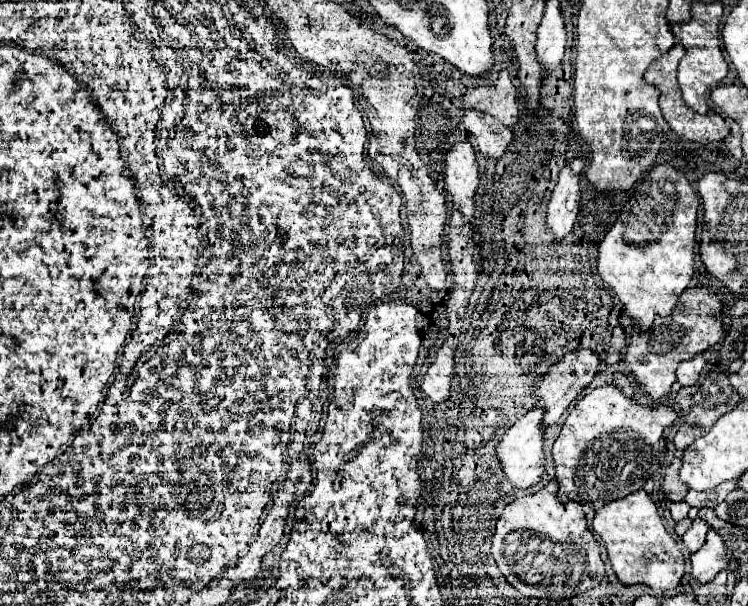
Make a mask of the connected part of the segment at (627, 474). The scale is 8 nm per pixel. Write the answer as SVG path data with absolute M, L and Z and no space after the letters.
M601 386L591 390L587 396L583 396L577 406L567 416L567 422L559 434L559 438L553 444L553 460L557 470L557 482L567 494L567 498L577 500L579 504L587 504L593 510L599 510L611 500L625 498L627 494L633 494L643 488L643 484L655 474L655 470L661 466L661 436L667 426L675 422L677 414L669 406L641 406L635 400L627 398L617 386Z

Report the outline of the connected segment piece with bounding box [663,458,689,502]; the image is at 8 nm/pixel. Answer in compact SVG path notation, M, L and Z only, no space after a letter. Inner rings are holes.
M675 458L673 464L669 466L665 480L663 480L663 492L667 494L669 500L673 502L681 502L685 498L685 494L689 492L689 488L679 480L679 468L681 468L681 458Z

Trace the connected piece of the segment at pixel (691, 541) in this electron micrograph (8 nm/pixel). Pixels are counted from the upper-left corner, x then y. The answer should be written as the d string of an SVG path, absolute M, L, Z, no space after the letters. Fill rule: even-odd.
M695 518L695 520L693 520L693 526L681 536L681 540L683 540L683 544L685 544L691 552L697 552L697 550L703 546L703 542L705 542L707 530L709 530L709 524L707 524L705 520L701 520L701 518Z

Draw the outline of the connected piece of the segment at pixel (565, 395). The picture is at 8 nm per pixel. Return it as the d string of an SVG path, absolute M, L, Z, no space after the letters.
M579 350L579 352L569 352L565 354L565 358L559 364L553 364L551 368L551 380L549 380L549 372L539 378L541 384L537 386L535 394L539 398L539 406L545 408L545 426L555 424L565 408L569 406L569 402L573 398L577 398L581 394L583 388L587 388L593 380L593 374L597 374L599 370L599 356L593 350Z

